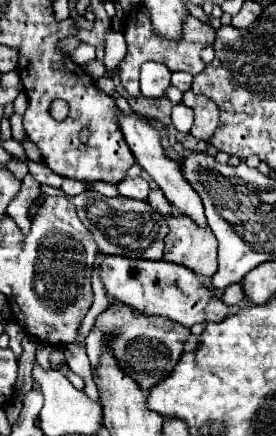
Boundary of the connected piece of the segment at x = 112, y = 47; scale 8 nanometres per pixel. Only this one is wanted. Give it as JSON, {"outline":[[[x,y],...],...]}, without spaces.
{"outline":[[[108,29],[106,31],[106,57],[104,57],[104,65],[108,69],[114,69],[122,61],[124,53],[126,53],[124,35],[114,31],[114,29]]]}

